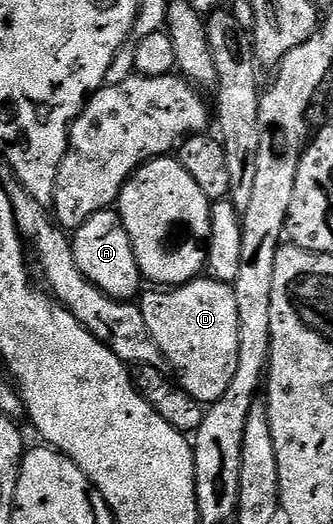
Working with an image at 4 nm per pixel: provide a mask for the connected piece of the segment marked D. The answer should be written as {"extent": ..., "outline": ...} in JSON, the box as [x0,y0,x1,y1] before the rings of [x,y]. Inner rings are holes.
{"extent":[138,278,239,406],"outline":[[[196,278],[187,284],[171,286],[166,290],[151,291],[155,292],[142,293],[138,306],[141,314],[145,314],[145,326],[149,326],[149,334],[153,342],[161,350],[169,368],[171,364],[170,371],[174,379],[189,395],[197,398],[197,402],[201,402],[204,406],[216,404],[221,394],[229,390],[229,382],[233,382],[233,370],[237,370],[239,318],[234,287],[223,284],[219,280]]]}

